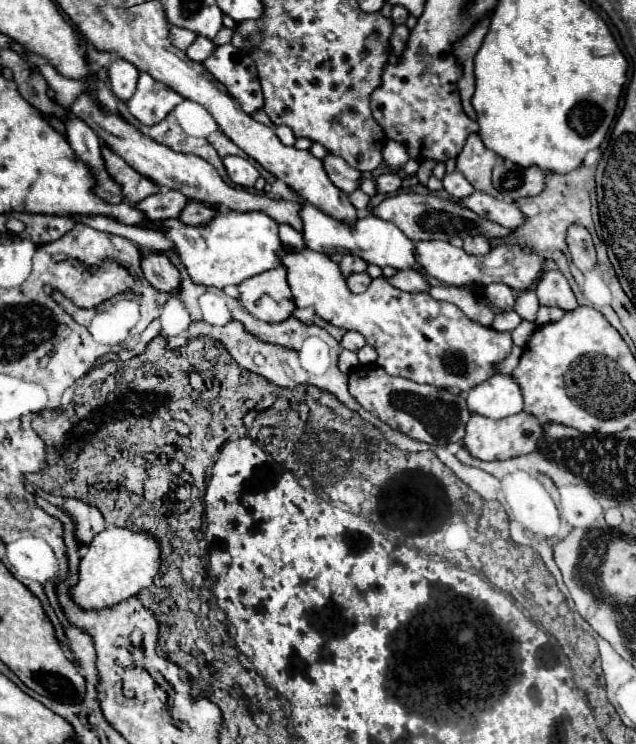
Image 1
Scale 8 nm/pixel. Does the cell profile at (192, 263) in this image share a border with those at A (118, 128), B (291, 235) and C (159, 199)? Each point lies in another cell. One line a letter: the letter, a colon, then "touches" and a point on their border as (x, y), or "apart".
A: touches (252, 211)
B: touches (278, 234)
C: touches (165, 218)

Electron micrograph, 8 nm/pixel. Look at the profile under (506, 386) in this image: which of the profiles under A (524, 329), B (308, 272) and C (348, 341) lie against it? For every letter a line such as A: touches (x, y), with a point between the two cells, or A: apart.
A: apart
B: touches (480, 383)
C: apart

